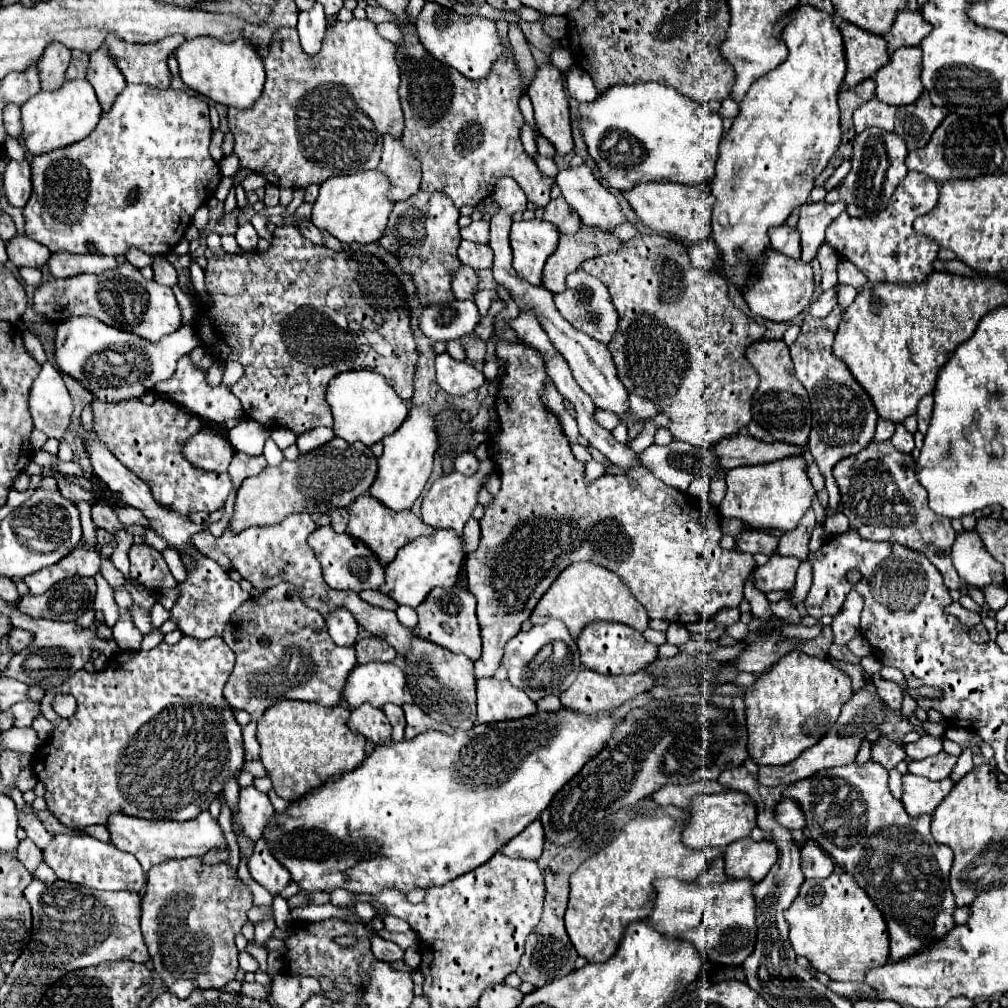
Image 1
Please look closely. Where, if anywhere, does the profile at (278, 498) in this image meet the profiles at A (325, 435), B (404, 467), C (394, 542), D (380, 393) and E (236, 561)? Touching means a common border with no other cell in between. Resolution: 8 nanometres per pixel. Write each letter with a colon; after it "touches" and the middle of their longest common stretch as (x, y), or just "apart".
A: touches (318, 446)
B: touches (374, 476)
C: touches (355, 499)
D: touches (353, 441)
E: touches (269, 523)

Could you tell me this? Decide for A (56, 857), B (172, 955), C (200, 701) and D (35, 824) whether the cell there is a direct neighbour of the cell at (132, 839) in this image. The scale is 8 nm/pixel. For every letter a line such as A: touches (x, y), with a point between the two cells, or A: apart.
A: touches (129, 853)
B: touches (172, 859)
C: touches (153, 819)
D: apart

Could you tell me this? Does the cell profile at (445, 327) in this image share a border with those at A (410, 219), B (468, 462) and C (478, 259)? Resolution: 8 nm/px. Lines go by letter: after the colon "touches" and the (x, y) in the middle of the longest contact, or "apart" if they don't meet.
A: touches (437, 302)
B: apart
C: apart

